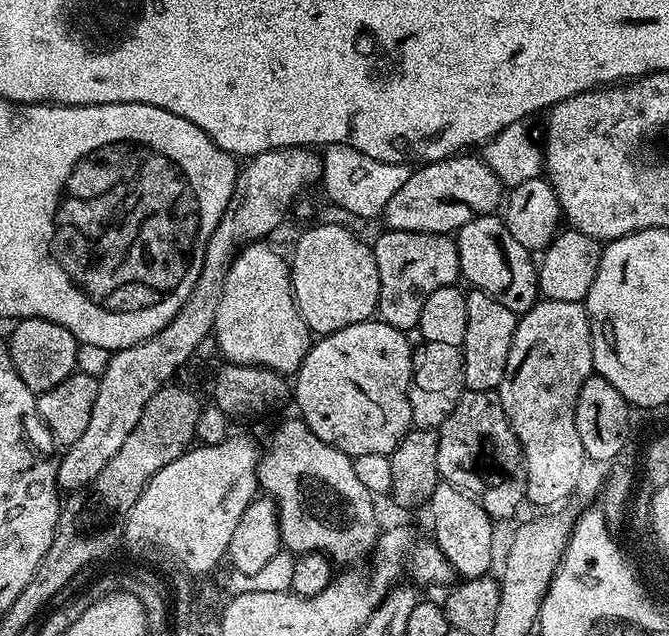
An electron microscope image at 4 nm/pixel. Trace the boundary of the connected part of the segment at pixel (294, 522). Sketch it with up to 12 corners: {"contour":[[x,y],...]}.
{"contour":[[303,419],[256,466],[289,553],[352,566],[375,549],[372,492]]}

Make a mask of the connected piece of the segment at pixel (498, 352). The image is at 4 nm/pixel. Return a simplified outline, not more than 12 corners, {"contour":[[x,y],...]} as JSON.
{"contour":[[467,293],[464,388],[499,389],[517,319]]}

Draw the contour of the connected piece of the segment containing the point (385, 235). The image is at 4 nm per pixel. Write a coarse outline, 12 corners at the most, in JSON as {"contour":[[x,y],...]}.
{"contour":[[384,230],[371,245],[379,319],[415,329],[461,279],[455,239]]}

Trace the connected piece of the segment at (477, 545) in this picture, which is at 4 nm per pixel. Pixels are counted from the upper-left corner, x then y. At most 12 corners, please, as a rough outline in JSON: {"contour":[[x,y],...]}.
{"contour":[[440,482],[432,532],[457,577],[489,575],[492,517]]}

